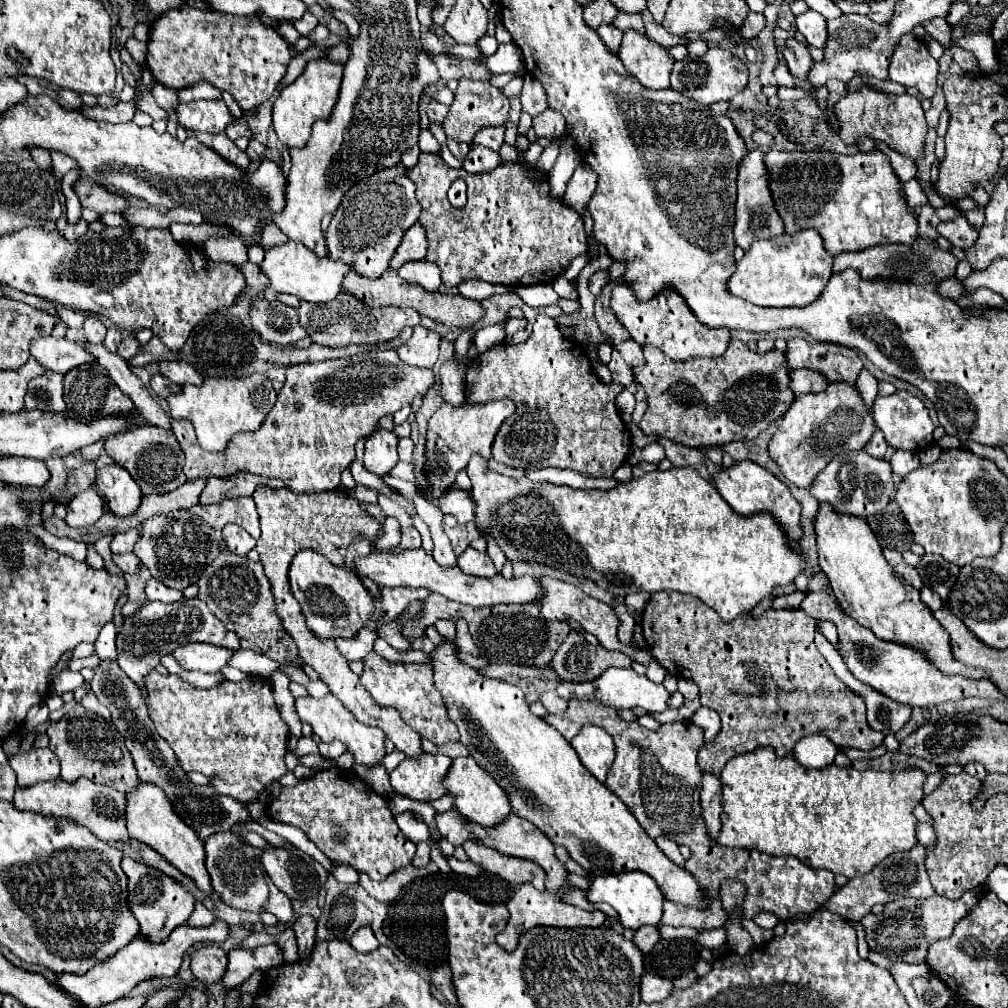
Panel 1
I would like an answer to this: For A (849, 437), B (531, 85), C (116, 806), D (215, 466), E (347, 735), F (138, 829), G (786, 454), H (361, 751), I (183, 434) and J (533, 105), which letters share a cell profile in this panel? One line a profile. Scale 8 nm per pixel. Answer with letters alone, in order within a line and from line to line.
A G
B J
C
D I
E H
F

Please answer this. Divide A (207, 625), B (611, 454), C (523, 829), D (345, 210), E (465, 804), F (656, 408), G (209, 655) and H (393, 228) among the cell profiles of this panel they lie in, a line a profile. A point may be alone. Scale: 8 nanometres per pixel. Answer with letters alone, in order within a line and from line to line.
A
B
C
D H
E
F
G

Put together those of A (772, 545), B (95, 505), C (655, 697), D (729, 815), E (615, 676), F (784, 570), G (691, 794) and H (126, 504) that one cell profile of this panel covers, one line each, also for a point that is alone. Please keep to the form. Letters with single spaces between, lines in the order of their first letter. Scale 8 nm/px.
A F
B
C E
D
G
H

